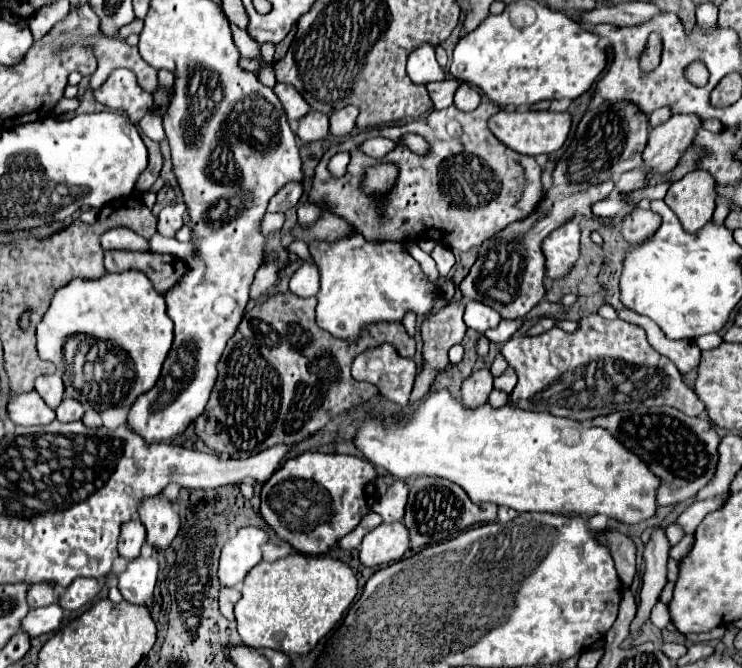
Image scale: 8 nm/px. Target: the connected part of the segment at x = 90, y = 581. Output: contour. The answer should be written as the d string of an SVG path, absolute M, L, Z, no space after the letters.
M79 578L69 588L61 590L59 604L67 610L79 610L99 598L103 584L97 578Z

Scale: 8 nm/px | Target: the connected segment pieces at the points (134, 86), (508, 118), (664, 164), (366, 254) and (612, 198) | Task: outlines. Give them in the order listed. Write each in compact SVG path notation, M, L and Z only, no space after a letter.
M115 70L103 88L95 90L95 98L109 106L111 110L127 112L129 120L133 124L139 124L145 114L153 108L153 96L143 92L143 88L137 84L137 78L131 70Z
M527 110L527 112L499 112L495 116L489 118L489 130L497 136L499 142L503 142L505 146L509 146L511 150L519 152L519 154L529 154L529 156L537 156L537 154L551 154L555 150L559 150L569 134L571 128L571 116L567 112L535 112L535 110Z
M673 114L667 122L649 130L649 142L643 152L645 166L655 174L667 174L695 138L701 120L695 114Z
M353 232L343 242L309 242L313 260L321 274L321 290L317 294L317 324L345 342L357 342L369 324L403 322L405 314L415 312L427 316L433 312L437 288L429 282L421 266L403 252L397 242L367 242Z
M613 192L605 200L595 202L591 206L591 210L593 210L595 216L619 216L621 214L621 208L625 208L625 202L619 196L619 192Z

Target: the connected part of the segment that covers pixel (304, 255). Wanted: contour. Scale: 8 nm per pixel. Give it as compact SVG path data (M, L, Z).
M295 241L292 244L290 244L288 247L286 247L286 251L288 253L295 253L298 255L301 259L303 259L304 262L307 262L312 265L316 265L312 258L310 257L308 246L303 241Z

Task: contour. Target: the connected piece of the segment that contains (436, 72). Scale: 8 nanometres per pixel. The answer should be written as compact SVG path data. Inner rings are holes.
M431 44L419 46L407 60L407 76L415 84L429 84L445 80L445 70L435 60L435 48Z

